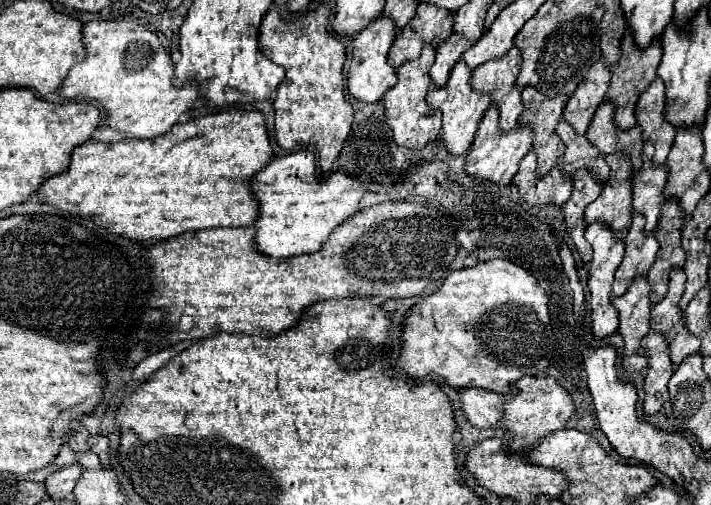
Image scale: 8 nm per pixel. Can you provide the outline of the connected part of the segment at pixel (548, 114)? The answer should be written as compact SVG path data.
M524 88L522 90L522 104L524 112L520 116L520 124L528 126L534 132L532 150L538 156L536 176L546 176L560 160L562 156L562 140L554 136L554 128L564 112L568 96L558 98L546 98L536 88Z

